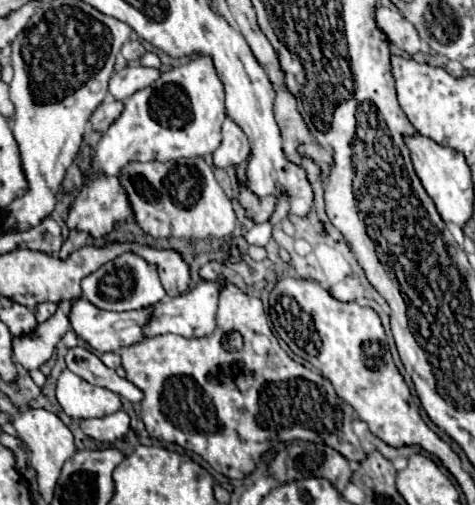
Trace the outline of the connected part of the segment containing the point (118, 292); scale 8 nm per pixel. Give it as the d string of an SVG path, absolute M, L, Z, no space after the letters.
M123 253L105 265L101 265L95 273L87 275L81 281L83 295L99 309L107 311L129 311L129 309L139 309L147 305L155 305L167 297L165 289L161 287L159 273L155 265L149 265L143 257L137 253Z

